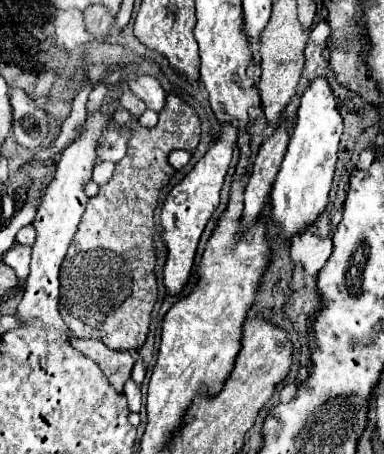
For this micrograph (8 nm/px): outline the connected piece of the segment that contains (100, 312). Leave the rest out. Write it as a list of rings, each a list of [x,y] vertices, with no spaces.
[[[170,94],[166,106],[160,110],[160,120],[154,128],[142,128],[130,114],[116,114],[116,122],[132,126],[132,138],[128,142],[128,154],[116,164],[114,176],[108,184],[100,186],[100,194],[90,198],[86,212],[78,224],[78,232],[68,248],[68,254],[60,268],[60,314],[76,338],[96,338],[108,344],[112,350],[136,352],[144,342],[150,326],[150,312],[156,304],[156,248],[154,248],[154,210],[160,198],[160,190],[174,176],[174,168],[168,164],[168,154],[180,148],[196,148],[200,140],[200,120],[196,112]]]

